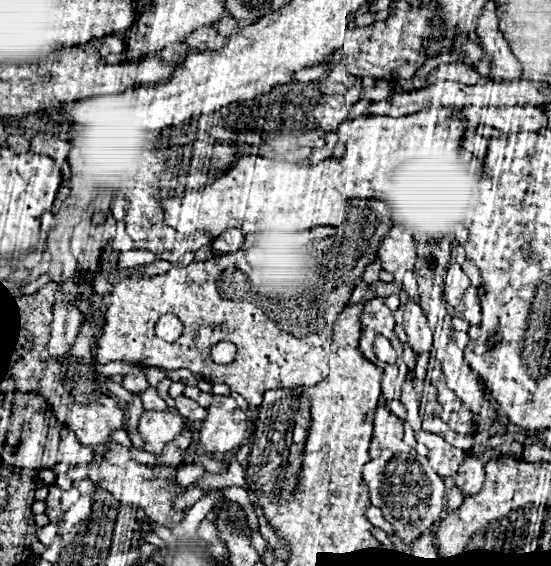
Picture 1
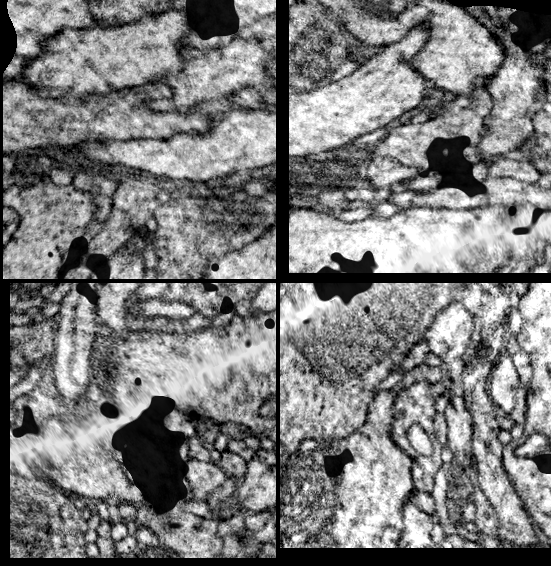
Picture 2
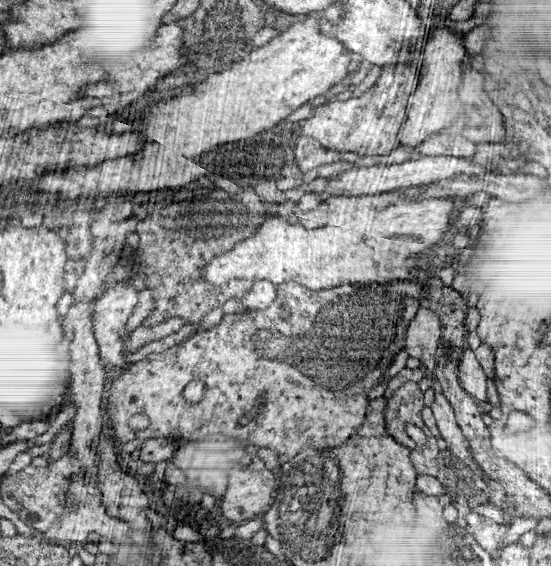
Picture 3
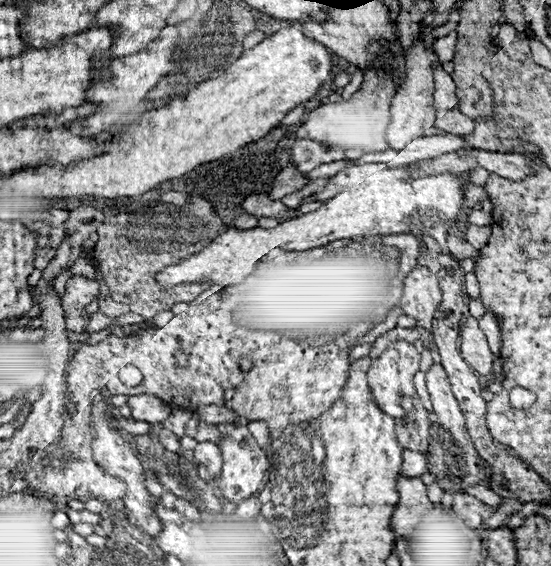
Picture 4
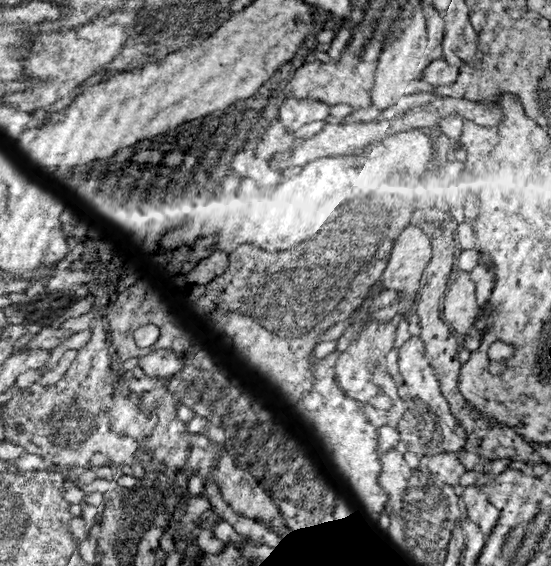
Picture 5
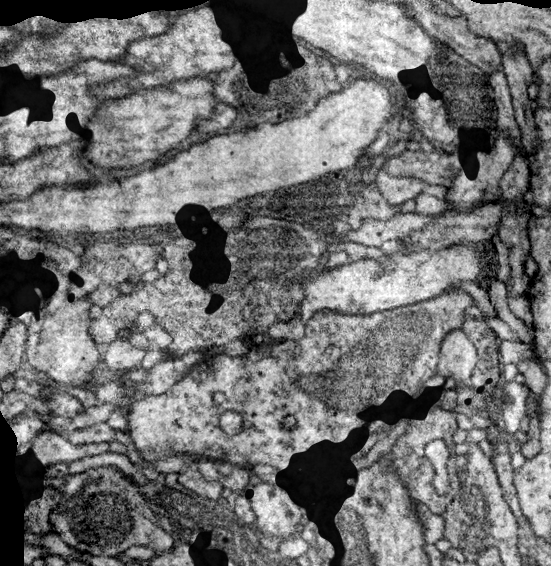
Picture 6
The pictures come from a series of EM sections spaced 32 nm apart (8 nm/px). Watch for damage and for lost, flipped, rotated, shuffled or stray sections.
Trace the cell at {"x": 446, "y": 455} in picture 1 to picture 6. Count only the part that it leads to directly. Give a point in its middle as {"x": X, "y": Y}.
{"x": 490, "y": 565}

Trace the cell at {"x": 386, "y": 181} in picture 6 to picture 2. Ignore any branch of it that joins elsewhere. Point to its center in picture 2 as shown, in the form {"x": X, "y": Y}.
{"x": 385, "y": 171}

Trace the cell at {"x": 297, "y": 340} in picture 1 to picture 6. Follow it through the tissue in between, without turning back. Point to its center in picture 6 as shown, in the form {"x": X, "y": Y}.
{"x": 346, "y": 370}

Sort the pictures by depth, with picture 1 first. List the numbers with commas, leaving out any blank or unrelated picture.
1, 2, 3, 4, 5, 6

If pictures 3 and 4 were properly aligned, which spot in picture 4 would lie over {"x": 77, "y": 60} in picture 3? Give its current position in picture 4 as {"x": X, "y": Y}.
{"x": 92, "y": 59}

